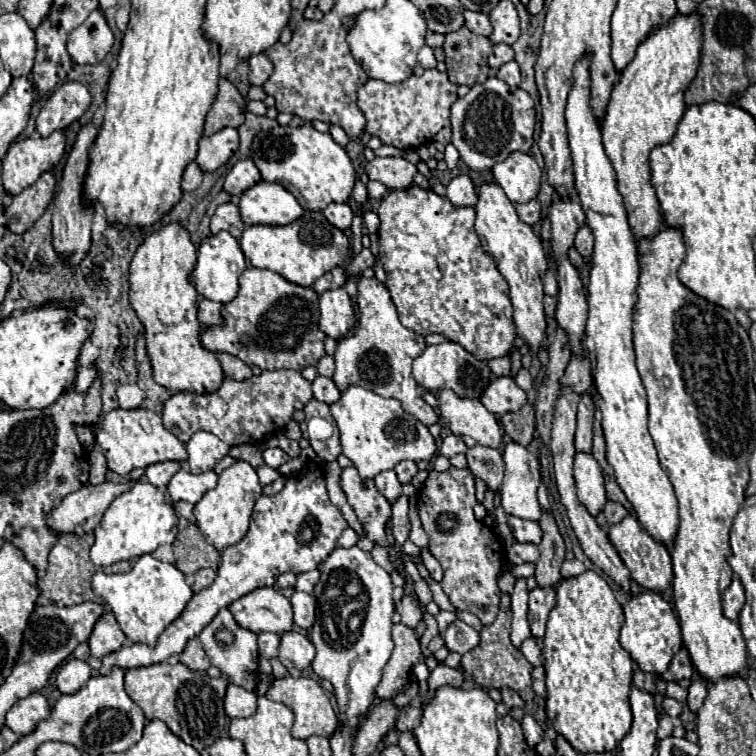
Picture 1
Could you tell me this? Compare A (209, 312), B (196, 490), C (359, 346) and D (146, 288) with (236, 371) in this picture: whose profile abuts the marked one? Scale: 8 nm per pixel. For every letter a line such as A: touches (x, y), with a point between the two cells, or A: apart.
A: apart
B: apart
C: apart
D: touches (220, 364)

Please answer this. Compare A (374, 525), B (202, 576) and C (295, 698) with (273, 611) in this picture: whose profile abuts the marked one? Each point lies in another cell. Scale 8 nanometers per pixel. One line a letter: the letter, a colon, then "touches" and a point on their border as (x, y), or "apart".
A: apart
B: apart
C: apart

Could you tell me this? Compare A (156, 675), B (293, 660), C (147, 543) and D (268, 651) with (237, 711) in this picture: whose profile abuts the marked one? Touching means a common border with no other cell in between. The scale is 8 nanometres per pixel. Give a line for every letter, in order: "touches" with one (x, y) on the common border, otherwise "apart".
A: touches (223, 702)
B: apart
C: apart
D: apart

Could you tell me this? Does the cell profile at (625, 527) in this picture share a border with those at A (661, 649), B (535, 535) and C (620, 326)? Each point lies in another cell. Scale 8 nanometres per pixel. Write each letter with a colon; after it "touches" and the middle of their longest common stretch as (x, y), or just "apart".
A: touches (651, 591)
B: apart
C: touches (649, 533)

